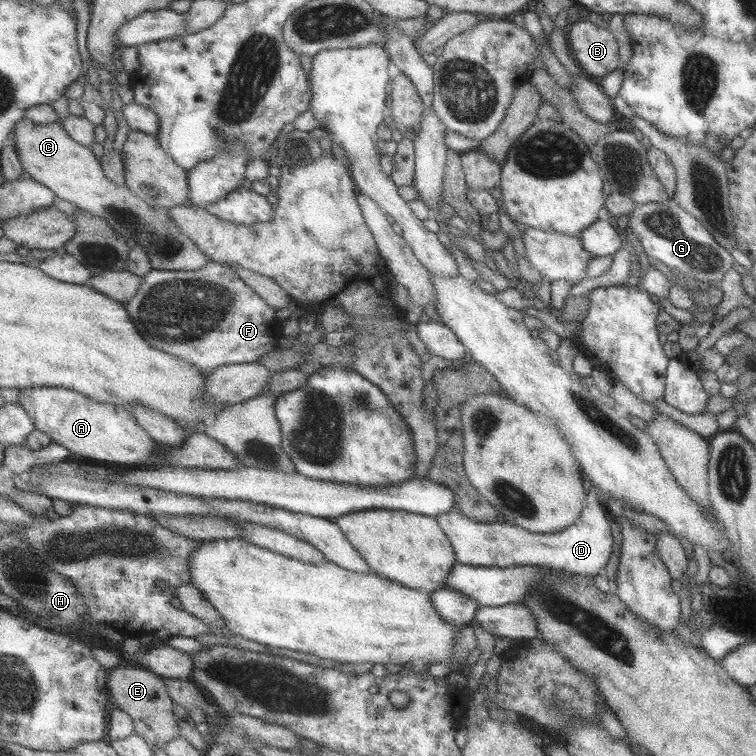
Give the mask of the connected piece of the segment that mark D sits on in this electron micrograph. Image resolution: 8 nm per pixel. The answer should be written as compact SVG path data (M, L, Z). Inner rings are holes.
M596 487L588 491L587 507L584 508L580 518L570 527L562 532L555 533L537 533L513 525L508 522L500 521L479 521L469 517L461 512L458 507L452 512L440 513L437 517L444 527L444 530L451 537L455 544L459 562L464 564L473 564L474 566L500 567L508 568L512 566L544 566L556 571L566 571L571 574L582 576L596 576L602 573L604 567L610 562L610 556L614 552L614 538L610 531L610 518L608 518L608 508L603 500L598 500L600 494L596 492Z

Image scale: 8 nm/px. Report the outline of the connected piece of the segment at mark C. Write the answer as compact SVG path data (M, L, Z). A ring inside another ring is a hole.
M22 119L14 132L14 141L27 172L33 178L49 186L59 194L58 198L107 219L128 240L134 238L136 244L149 252L155 269L196 271L212 262L199 244L180 229L170 208L156 208L127 184L112 182L104 172L102 159L98 159L90 146L80 144L63 122L38 124L32 119Z

